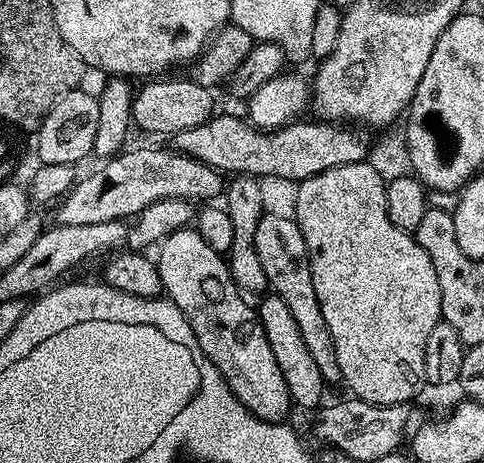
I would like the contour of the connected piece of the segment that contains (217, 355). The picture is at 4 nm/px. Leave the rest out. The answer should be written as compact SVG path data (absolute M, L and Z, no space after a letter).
M183 228L168 235L159 243L158 249L160 250L158 254L156 253L156 261L165 295L180 308L180 312L184 313L201 350L220 371L230 391L244 404L246 410L258 419L283 423L287 419L285 417L289 410L292 410L288 386L284 382L284 376L281 375L280 366L276 362L272 348L269 347L261 315L257 309L254 310L246 302L248 300L245 295L235 285L225 257L209 247L194 228Z

